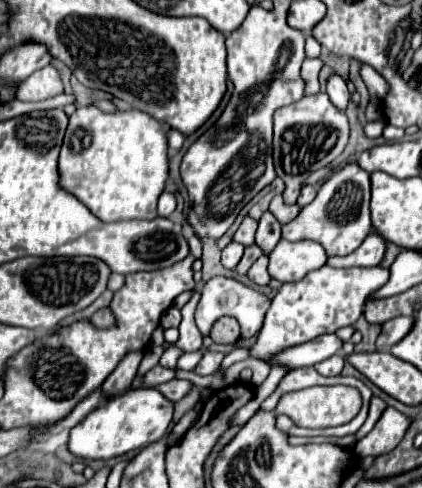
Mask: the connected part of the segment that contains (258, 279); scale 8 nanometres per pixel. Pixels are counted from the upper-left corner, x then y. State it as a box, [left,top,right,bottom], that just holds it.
[248,255,272,287]

